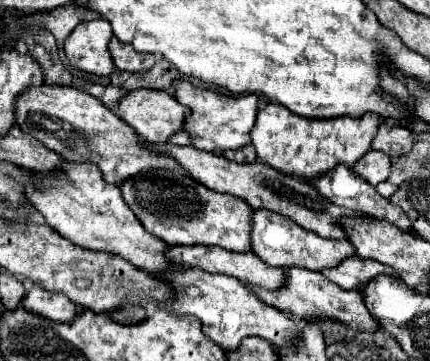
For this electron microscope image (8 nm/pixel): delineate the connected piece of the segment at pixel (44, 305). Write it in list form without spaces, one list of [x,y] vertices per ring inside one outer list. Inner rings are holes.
[[[34,286],[32,290],[28,290],[28,294],[22,300],[24,308],[32,314],[38,314],[42,318],[48,318],[52,322],[62,322],[62,324],[70,324],[76,316],[76,304],[70,302],[64,294],[60,292],[48,292],[40,286]]]

